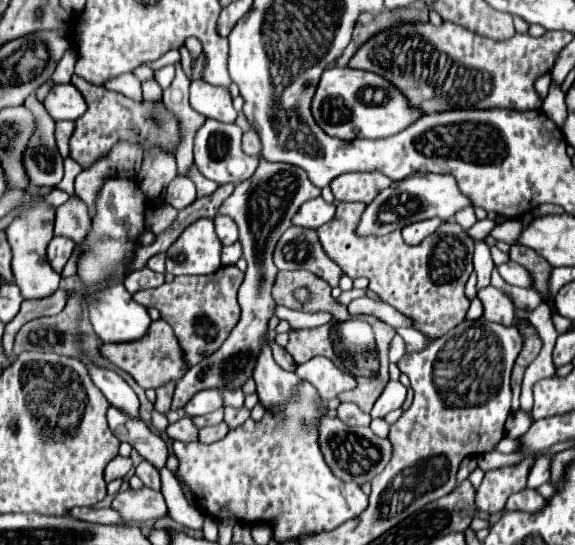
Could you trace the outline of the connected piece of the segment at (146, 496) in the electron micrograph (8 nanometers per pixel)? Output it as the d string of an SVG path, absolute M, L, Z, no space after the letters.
M147 487L137 491L119 491L111 503L111 509L115 509L127 525L143 525L167 517L167 505L161 491L151 491Z

